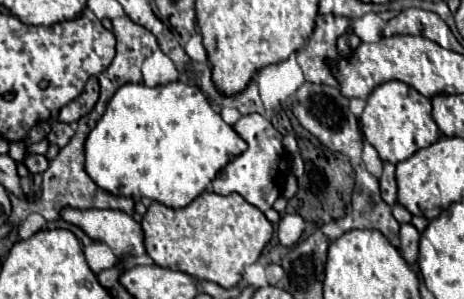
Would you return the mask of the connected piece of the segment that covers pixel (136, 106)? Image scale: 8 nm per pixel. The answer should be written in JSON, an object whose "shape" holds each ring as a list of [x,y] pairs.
{"shape":[[[183,81],[157,87],[129,83],[119,87],[119,91],[111,97],[103,117],[89,133],[85,143],[85,169],[99,187],[113,195],[133,197],[135,201],[149,197],[167,207],[179,209],[187,207],[197,195],[201,195],[217,177],[217,173],[231,161],[231,157],[241,155],[245,149],[247,143],[231,125],[221,119],[199,87],[187,85]]]}

